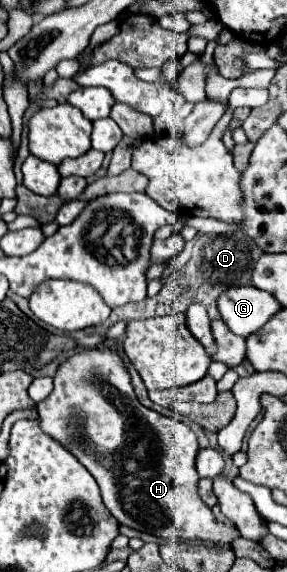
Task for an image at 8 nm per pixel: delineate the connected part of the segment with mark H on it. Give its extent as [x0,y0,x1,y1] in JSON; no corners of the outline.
[37,349,239,545]

